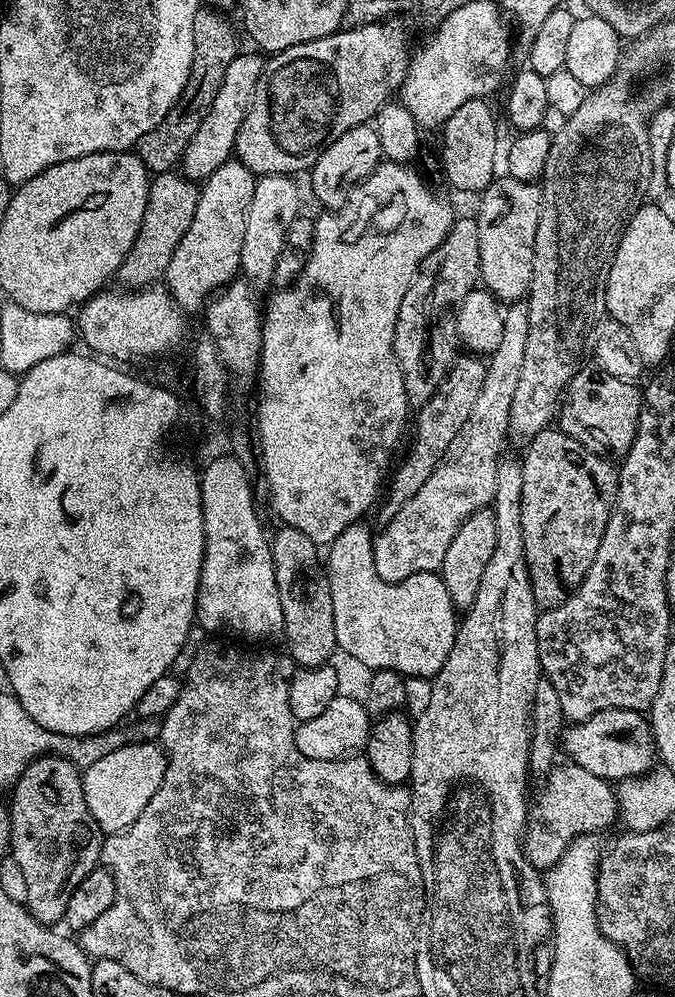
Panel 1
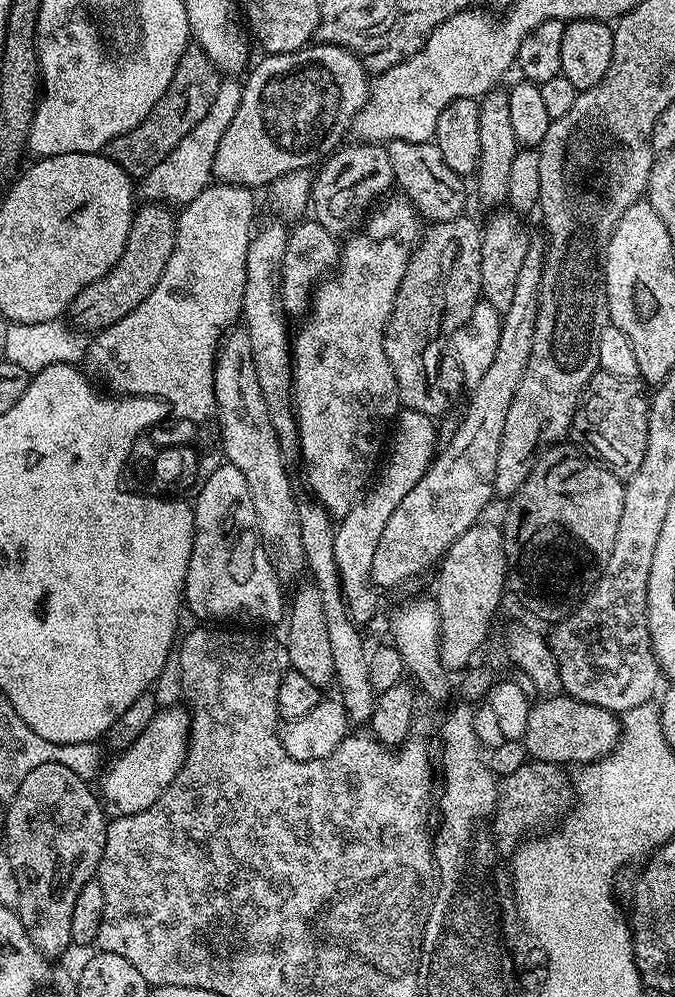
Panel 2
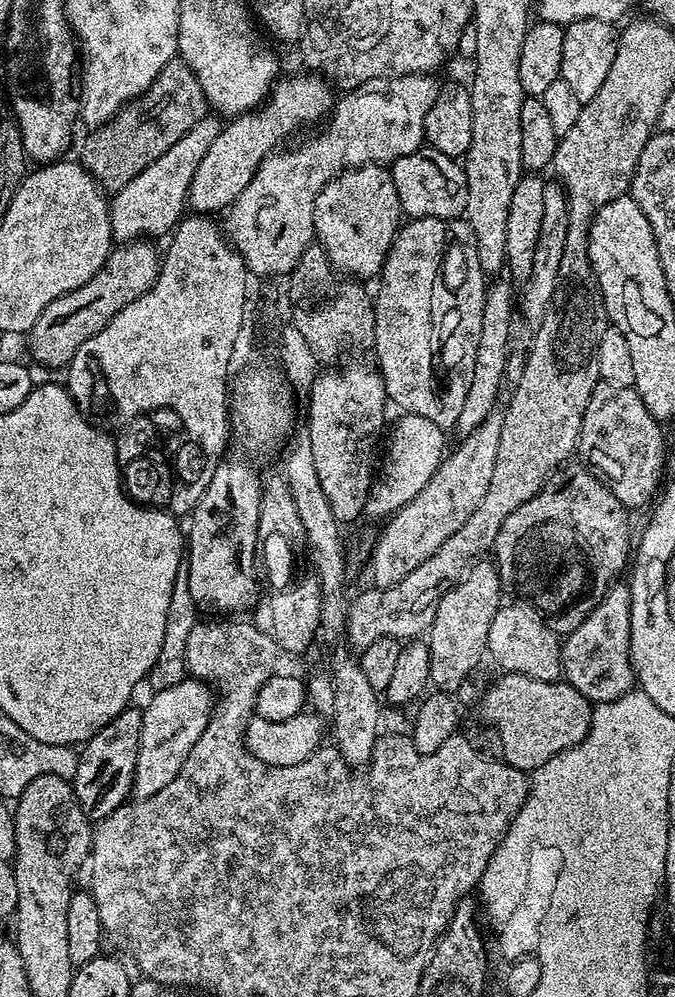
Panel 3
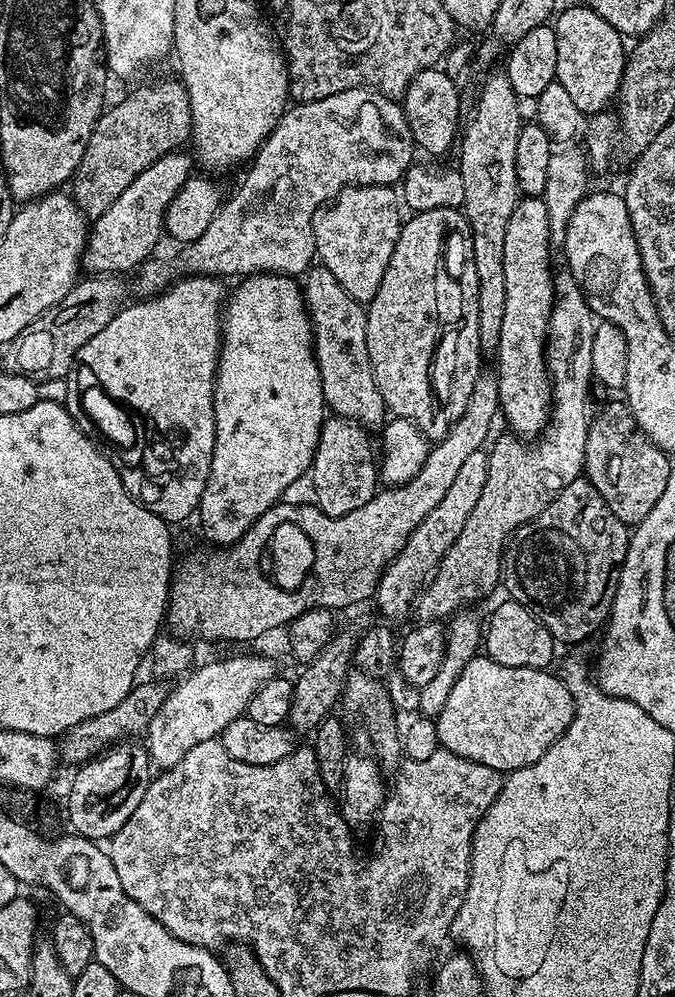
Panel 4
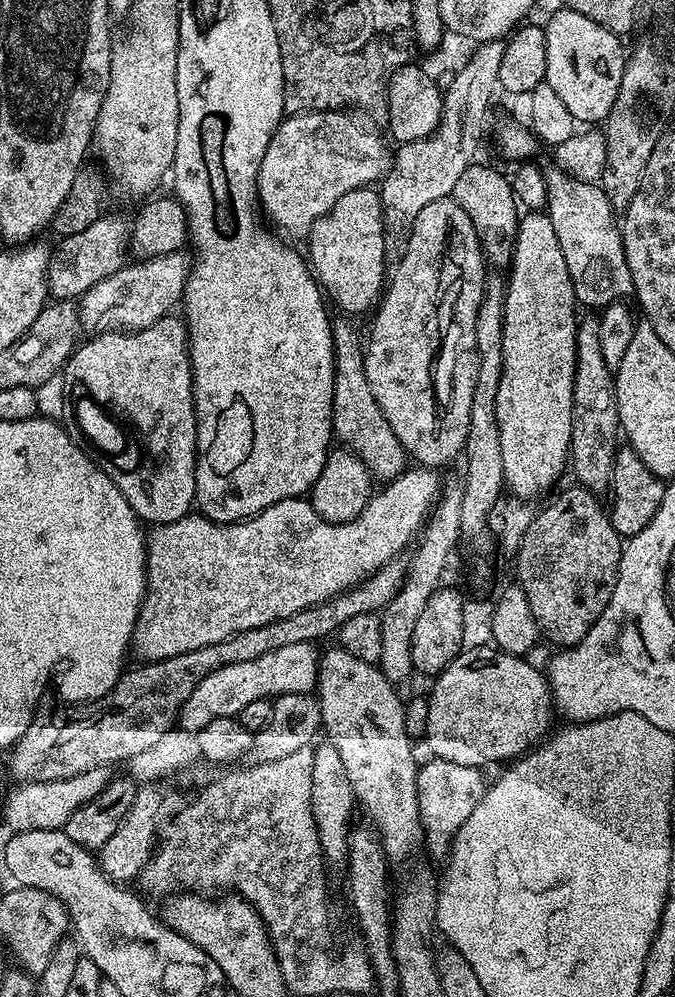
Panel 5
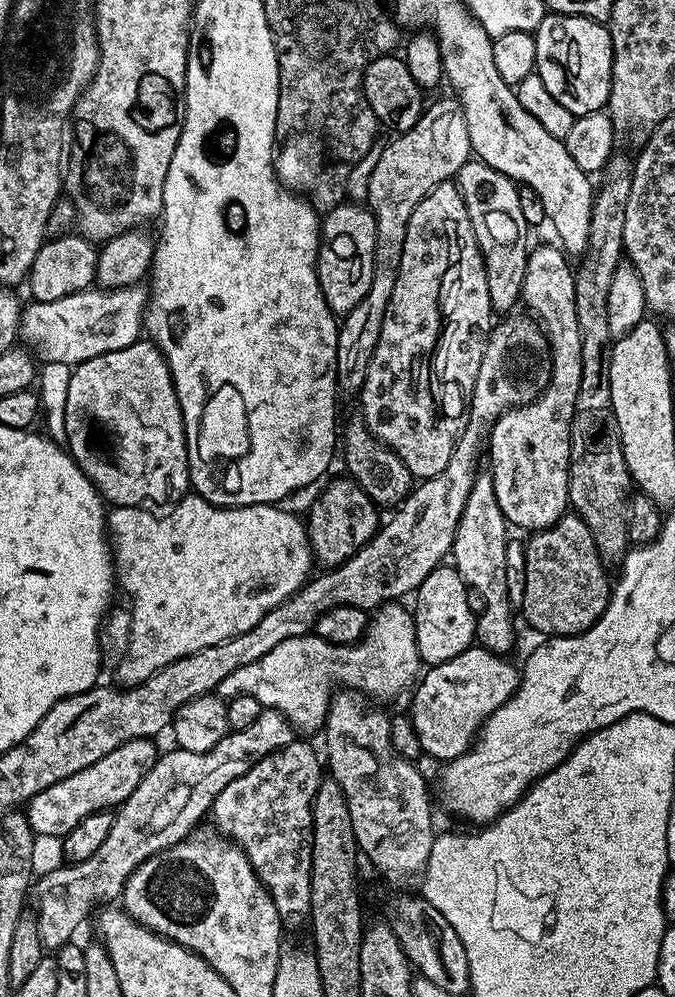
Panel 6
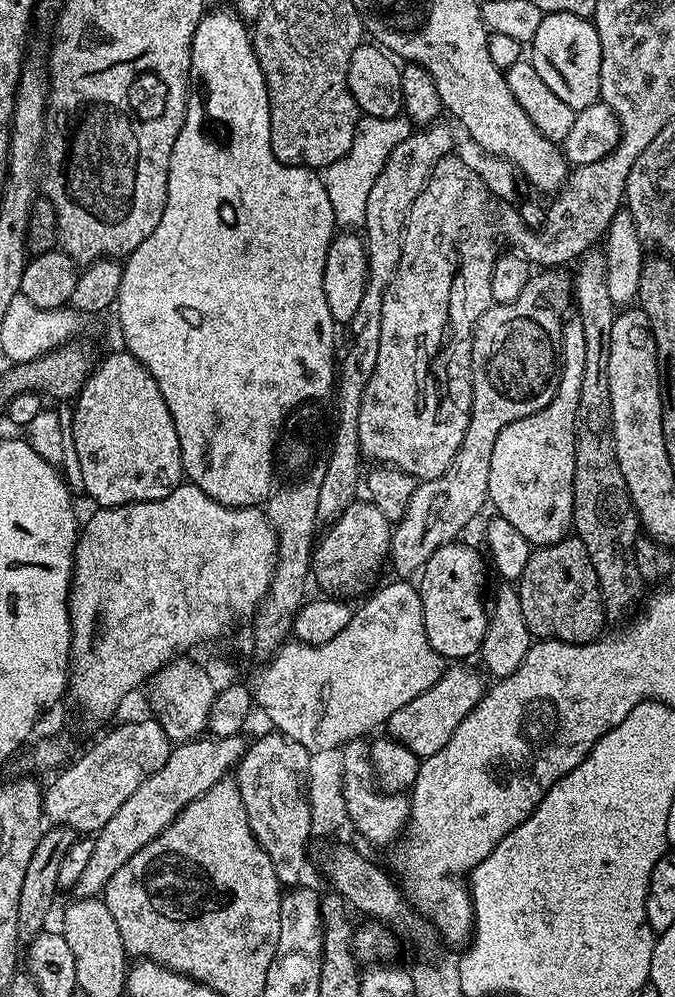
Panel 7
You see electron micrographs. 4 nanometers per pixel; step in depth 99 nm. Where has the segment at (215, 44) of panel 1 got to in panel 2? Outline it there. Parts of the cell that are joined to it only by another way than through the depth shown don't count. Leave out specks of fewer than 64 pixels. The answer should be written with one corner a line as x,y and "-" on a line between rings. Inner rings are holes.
189,46
178,62
178,70
174,70
170,86
166,86
166,94
158,98
152,113
138,126
134,126
134,130
114,138
106,149
106,155
114,162
118,162
118,166
122,166
122,170
126,170
133,178
150,174
150,170
154,170
154,166
158,166
158,162
162,162
162,158
166,158
166,154
170,154
170,150
174,150
174,146
178,146
178,142
182,142
182,138
186,138
186,134
190,134
190,130
194,130
194,126
198,126
198,122
206,118
210,106
214,103
214,94
218,94
220,89
221,79
222,73
214,67
202,49

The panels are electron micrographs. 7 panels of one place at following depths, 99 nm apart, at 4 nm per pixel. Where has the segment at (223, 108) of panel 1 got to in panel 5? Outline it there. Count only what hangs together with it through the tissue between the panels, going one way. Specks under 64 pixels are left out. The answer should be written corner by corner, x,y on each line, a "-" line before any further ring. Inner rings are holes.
101,214
94,222
94,226
86,226
86,230
81,230
78,234
70,234
59,241
60,245
55,245
52,261
48,263
48,290
53,301
71,300
84,295
86,290
98,286
102,278
110,278
119,268
125,267
126,259
130,252
130,224
120,216
108,216

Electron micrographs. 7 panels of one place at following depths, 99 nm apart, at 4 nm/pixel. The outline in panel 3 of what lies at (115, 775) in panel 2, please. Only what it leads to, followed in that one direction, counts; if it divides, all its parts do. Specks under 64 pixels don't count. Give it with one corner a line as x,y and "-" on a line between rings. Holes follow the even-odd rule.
195,678
180,680
152,696
148,705
143,705
142,734
138,746
138,762
134,770
132,796
136,800
158,794
182,770
182,762
194,750
194,742
202,738
202,730
210,722
214,711
214,692
204,681

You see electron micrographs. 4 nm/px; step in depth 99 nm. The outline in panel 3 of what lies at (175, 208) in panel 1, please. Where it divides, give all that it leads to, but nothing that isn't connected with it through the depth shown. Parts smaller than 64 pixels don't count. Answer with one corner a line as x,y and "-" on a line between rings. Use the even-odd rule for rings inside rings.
147,239
132,240
129,244
113,247
108,255
108,263
100,269
90,282
78,286
78,290
70,290
62,294
34,322
30,333
32,348
36,351
39,363
44,368
56,370
63,369
78,354
78,346
82,342
87,342
89,338
94,338
98,330
102,330
118,314
118,310
126,310
130,302
142,298
146,290
150,290
156,285
156,279
160,273
162,263
161,253
156,253
155,243

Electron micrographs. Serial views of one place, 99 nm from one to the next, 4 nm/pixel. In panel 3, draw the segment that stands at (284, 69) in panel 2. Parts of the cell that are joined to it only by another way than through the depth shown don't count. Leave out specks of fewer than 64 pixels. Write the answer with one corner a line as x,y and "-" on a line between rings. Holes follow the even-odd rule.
312,75
316,76
277,79
265,103
229,119
221,127
218,138
214,138
214,142
210,142
210,150
206,150
206,158
202,158
202,162
198,162
198,170
194,170
194,182
190,182
187,207
193,213
217,214
231,208
238,194
250,186
258,166
262,166
265,158
285,143
283,140
287,136
294,135
303,124
323,121
329,115
334,104
333,85
323,75

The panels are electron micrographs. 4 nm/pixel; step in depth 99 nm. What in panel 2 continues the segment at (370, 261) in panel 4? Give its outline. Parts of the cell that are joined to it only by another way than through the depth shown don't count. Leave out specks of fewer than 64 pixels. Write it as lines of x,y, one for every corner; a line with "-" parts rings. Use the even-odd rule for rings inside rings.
380,142
355,143
349,148
341,147
327,157
319,165
312,182
311,215
334,234
351,233
365,219
369,209
389,191
387,188
392,188
394,184
390,155
385,145

